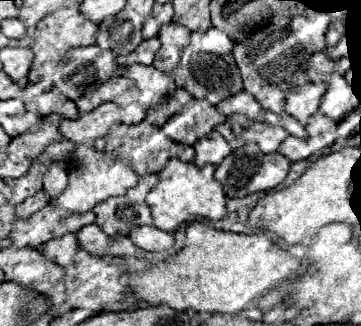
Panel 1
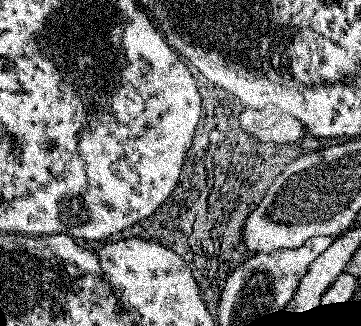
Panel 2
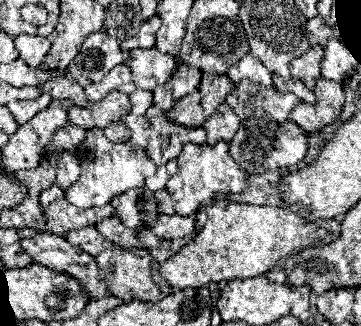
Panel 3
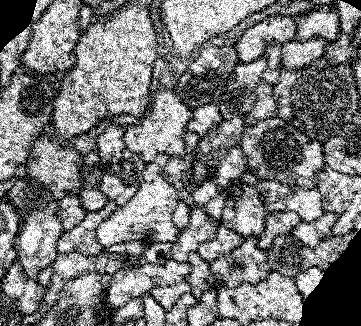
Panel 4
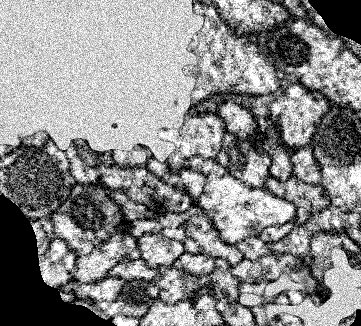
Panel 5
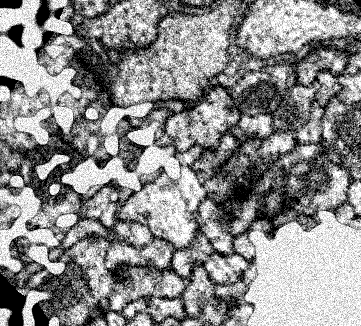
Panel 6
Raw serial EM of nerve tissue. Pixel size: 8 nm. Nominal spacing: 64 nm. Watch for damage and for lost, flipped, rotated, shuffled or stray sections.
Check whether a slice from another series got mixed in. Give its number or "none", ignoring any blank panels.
2

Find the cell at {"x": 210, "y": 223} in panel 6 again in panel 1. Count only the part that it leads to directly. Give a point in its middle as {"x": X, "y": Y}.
{"x": 90, "y": 125}

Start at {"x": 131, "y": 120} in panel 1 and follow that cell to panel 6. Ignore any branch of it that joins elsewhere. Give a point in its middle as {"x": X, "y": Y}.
{"x": 254, "y": 206}

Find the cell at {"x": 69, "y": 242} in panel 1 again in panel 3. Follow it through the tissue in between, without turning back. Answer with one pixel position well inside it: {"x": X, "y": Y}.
{"x": 89, "y": 239}

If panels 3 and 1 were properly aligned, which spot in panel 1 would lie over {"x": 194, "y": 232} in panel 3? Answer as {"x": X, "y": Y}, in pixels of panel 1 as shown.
{"x": 173, "y": 251}

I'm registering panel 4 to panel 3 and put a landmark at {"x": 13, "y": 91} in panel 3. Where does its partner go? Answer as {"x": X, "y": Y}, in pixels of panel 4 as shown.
{"x": 181, "y": 317}

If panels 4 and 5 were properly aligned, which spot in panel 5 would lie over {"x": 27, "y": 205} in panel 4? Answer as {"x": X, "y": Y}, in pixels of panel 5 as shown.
{"x": 346, "y": 140}

